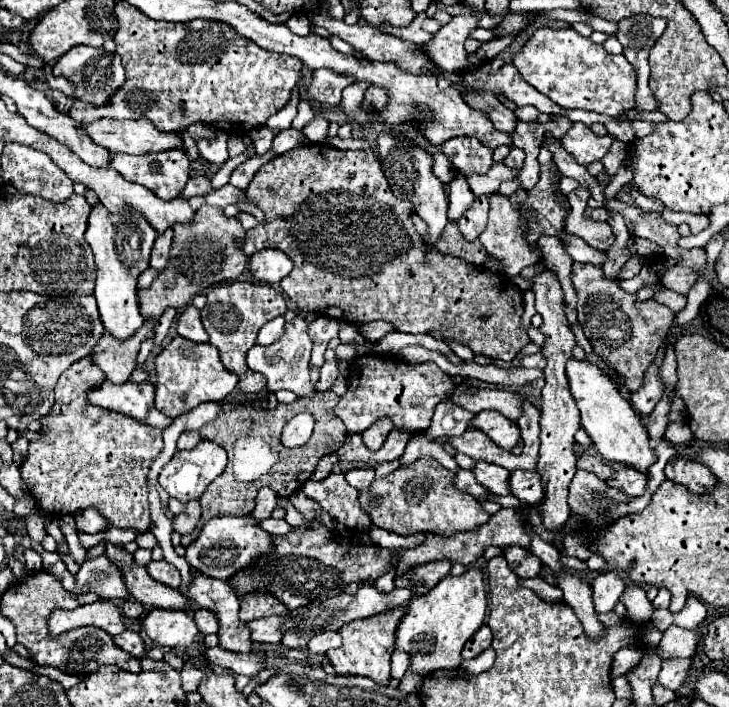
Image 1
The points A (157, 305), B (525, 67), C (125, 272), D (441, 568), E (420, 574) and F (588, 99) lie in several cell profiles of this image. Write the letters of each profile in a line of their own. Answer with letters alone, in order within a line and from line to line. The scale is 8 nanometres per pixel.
A
B F
C
D E

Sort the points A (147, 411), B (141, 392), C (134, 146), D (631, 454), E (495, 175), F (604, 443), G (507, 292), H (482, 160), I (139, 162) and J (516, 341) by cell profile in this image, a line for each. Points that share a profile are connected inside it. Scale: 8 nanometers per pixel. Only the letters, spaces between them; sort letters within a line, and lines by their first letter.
A B
C
D F
E
G J
H
I

